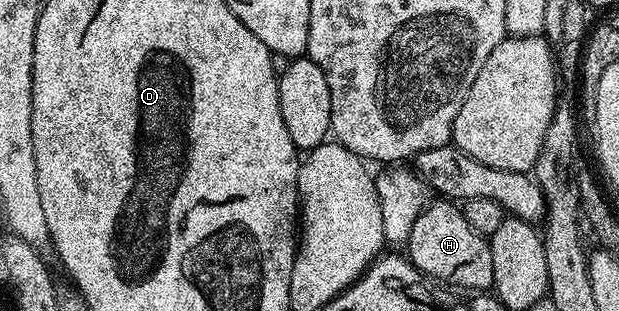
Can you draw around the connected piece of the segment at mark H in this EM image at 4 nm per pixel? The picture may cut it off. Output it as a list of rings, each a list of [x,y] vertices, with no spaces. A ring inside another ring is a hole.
[[[432,200],[414,220],[406,243],[406,257],[423,274],[464,292],[488,292],[494,280],[494,260],[489,239],[466,224],[463,209],[452,200]]]

